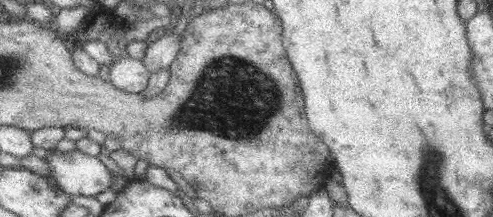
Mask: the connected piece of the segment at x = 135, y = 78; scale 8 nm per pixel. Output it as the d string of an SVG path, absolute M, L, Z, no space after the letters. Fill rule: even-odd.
M121 56L111 67L111 79L116 87L130 93L141 94L150 87L153 71L142 59Z

